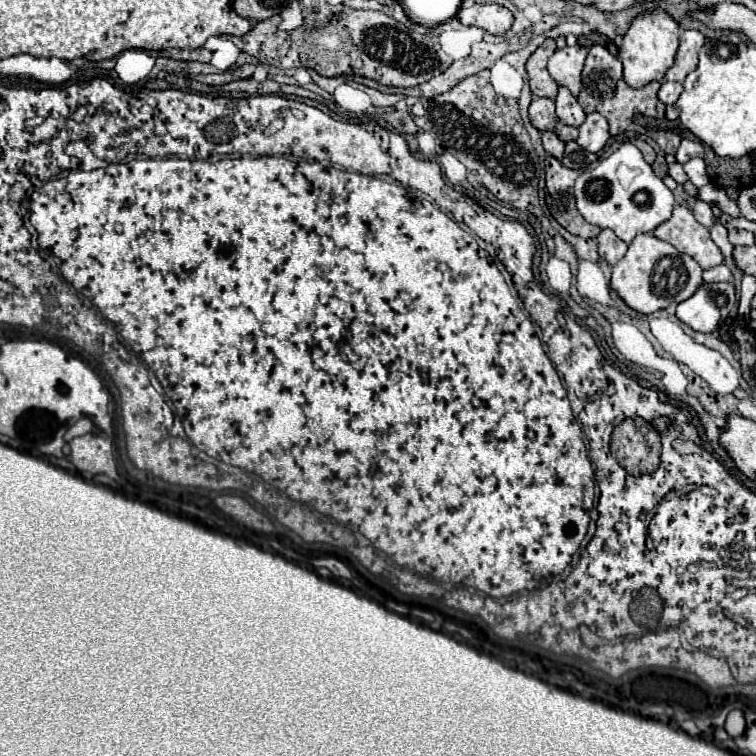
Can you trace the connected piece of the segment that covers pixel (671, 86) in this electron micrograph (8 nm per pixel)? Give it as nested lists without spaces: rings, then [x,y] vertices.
[[[664,80],[662,82],[662,88],[660,88],[660,92],[658,92],[658,98],[664,102],[664,104],[676,104],[676,100],[680,98],[680,94],[682,94],[682,84],[680,82],[668,82],[668,80]]]

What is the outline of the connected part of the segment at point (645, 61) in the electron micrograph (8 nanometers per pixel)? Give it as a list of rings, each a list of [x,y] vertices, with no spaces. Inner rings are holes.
[[[650,8],[642,14],[638,14],[630,28],[624,34],[624,42],[620,46],[618,58],[624,64],[624,80],[632,88],[642,88],[652,80],[664,80],[666,70],[674,62],[674,54],[678,50],[678,36],[680,28],[678,22],[664,10],[664,8]]]

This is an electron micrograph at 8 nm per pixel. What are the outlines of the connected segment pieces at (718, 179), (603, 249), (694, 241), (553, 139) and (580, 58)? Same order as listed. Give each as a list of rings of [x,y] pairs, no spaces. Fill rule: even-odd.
[[[710,146],[706,148],[706,166],[708,166],[708,174],[710,180],[720,186],[720,188],[746,188],[752,184],[752,160],[750,156],[742,156],[742,158],[720,158]]]
[[[602,230],[598,236],[598,254],[604,258],[610,266],[614,266],[628,250],[628,244],[622,242],[612,230]]]
[[[676,206],[672,218],[660,224],[654,230],[654,236],[692,256],[702,268],[718,266],[724,260],[720,248],[712,242],[708,228],[698,224],[686,206]]]
[[[544,132],[542,134],[542,144],[544,144],[544,150],[554,156],[556,160],[562,160],[562,154],[564,154],[564,142],[554,134],[554,132]]]
[[[566,46],[562,50],[556,50],[548,60],[550,76],[560,86],[566,86],[574,96],[578,96],[582,86],[580,74],[582,74],[586,56],[588,56],[588,50],[584,46]]]

